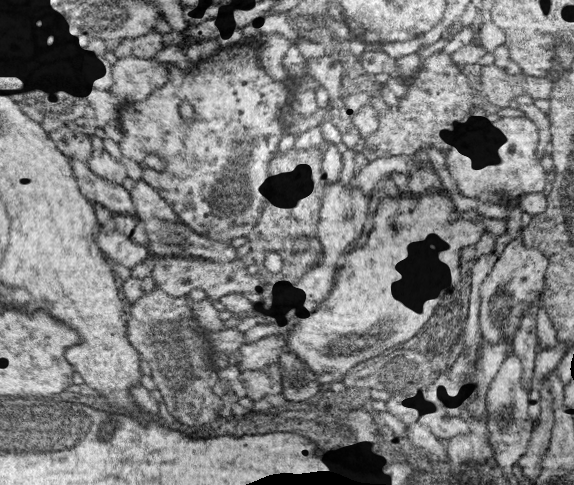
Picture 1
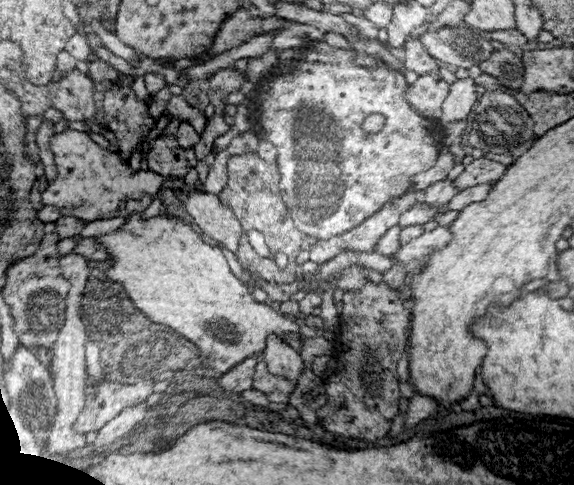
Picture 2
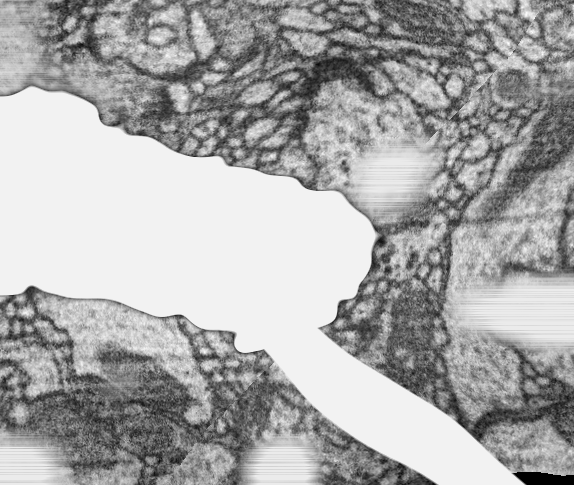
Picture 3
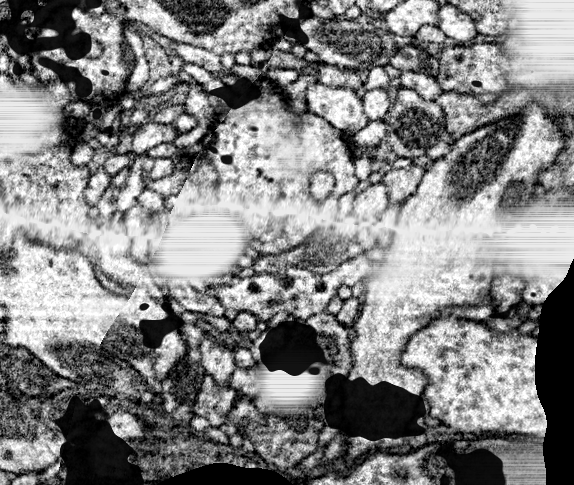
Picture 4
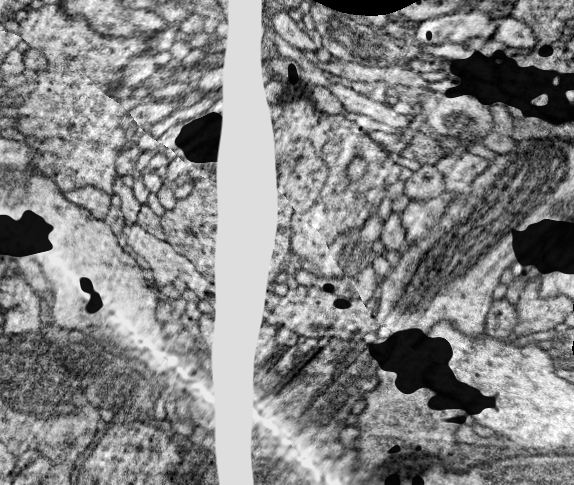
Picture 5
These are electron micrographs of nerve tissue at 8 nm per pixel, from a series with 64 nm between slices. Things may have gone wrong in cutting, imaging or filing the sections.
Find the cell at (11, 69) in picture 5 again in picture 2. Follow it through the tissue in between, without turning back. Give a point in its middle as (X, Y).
(79, 48)

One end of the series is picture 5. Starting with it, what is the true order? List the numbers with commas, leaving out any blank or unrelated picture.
5, 3, 4, 1, 2

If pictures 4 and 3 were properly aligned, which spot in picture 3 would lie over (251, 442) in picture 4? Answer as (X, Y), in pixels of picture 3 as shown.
(325, 463)

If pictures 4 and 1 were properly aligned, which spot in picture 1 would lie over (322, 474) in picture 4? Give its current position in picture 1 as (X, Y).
(164, 434)

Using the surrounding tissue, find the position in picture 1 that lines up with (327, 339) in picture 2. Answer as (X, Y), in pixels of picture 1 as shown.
(209, 332)

